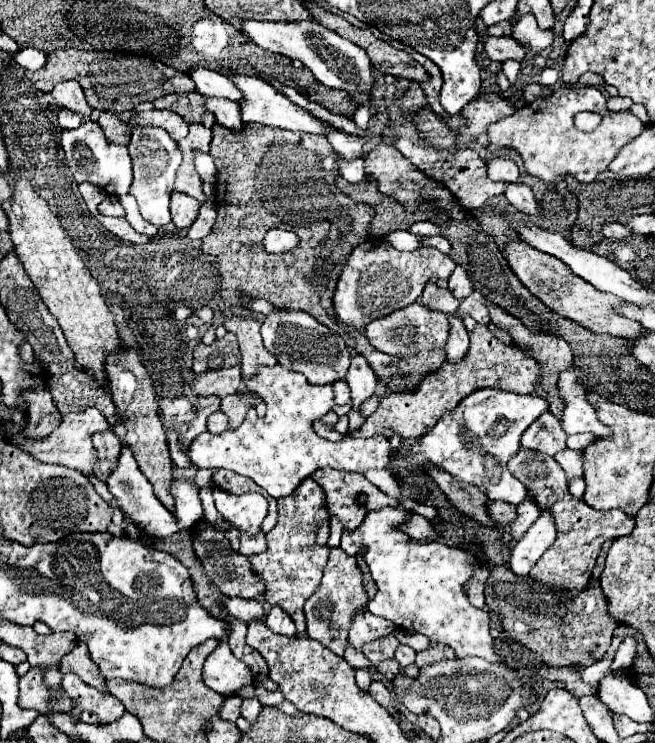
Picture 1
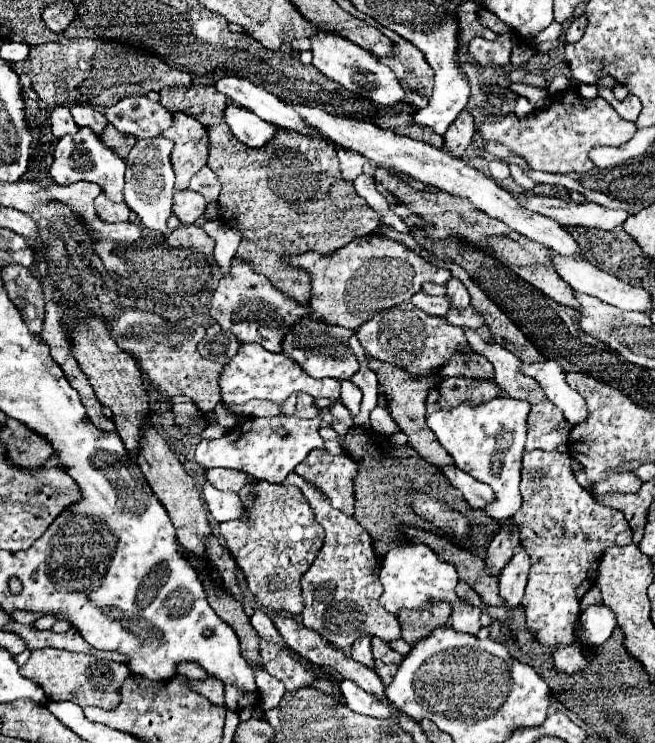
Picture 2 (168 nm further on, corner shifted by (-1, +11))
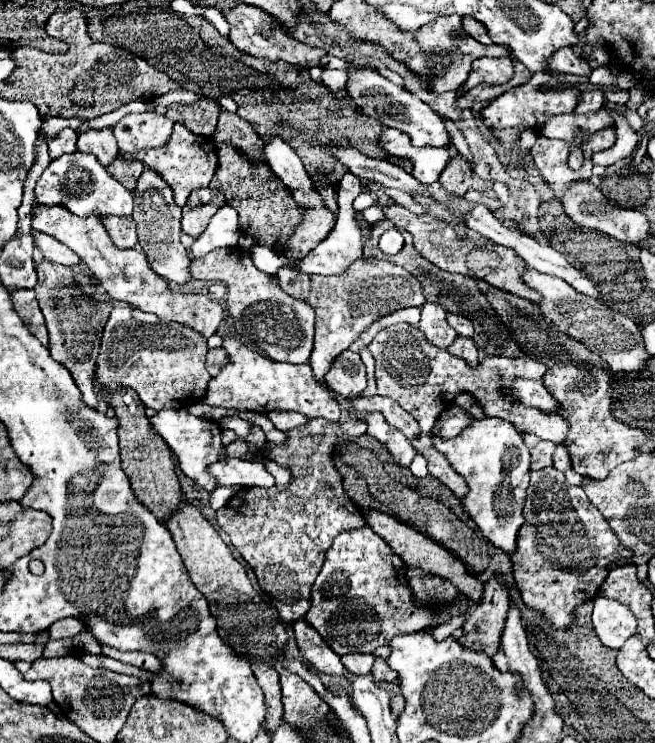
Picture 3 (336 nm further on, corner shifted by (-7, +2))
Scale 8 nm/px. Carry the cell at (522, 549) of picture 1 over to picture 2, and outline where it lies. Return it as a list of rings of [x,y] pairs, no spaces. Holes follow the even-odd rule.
[[[518,546],[518,552],[514,552],[510,564],[506,564],[500,576],[500,596],[506,600],[506,606],[514,608],[520,604],[528,572],[530,572],[530,556],[522,546]]]

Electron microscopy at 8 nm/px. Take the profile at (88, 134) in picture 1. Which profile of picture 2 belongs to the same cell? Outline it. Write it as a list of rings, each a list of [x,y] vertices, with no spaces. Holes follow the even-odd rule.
[[[78,128],[76,134],[62,136],[62,140],[58,140],[58,146],[54,150],[54,164],[50,166],[50,176],[56,184],[62,184],[62,186],[78,182],[78,180],[94,182],[104,190],[104,194],[110,200],[122,202],[124,200],[124,170],[126,170],[126,162],[114,150],[106,148],[100,136],[94,136],[90,128]]]

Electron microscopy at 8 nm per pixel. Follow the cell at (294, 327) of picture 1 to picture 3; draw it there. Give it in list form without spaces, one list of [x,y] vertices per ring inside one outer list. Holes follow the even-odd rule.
[[[350,349],[340,353],[326,375],[326,383],[344,399],[362,395],[362,391],[366,389],[366,369],[360,355]]]

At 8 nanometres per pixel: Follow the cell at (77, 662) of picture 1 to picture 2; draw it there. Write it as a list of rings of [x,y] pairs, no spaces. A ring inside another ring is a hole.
[[[42,648],[34,650],[30,660],[20,666],[20,674],[28,680],[34,680],[46,694],[48,700],[72,700],[78,706],[98,706],[104,710],[112,710],[120,702],[120,686],[130,670],[118,662],[104,662],[90,654],[78,654],[58,648]]]

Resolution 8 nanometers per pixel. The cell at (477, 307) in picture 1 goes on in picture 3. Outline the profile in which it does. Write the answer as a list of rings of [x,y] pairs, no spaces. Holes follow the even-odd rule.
[[[456,337],[456,341],[448,347],[448,351],[452,351],[454,357],[468,361],[468,365],[478,363],[478,349],[476,349],[474,339],[470,339],[470,337]]]

